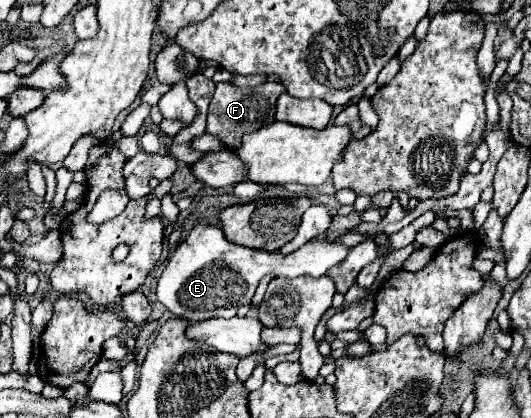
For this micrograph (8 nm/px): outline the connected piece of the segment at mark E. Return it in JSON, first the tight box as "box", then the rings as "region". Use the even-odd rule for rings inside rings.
{"box":[156,220,348,320],"region":[[[198,220],[184,236],[184,240],[178,244],[178,248],[174,250],[174,256],[170,258],[170,262],[166,264],[158,286],[156,286],[156,296],[158,300],[178,318],[186,318],[186,320],[206,320],[206,318],[232,318],[236,316],[238,308],[244,304],[250,304],[256,286],[260,284],[260,280],[266,274],[274,274],[274,278],[296,278],[302,274],[308,274],[312,278],[320,278],[326,274],[328,268],[336,266],[344,256],[348,254],[346,246],[338,246],[334,242],[328,240],[314,240],[304,244],[302,248],[298,248],[292,254],[282,254],[282,252],[258,252],[252,248],[242,248],[238,244],[230,244],[222,230],[216,228],[214,224],[206,222],[206,220]]]}

